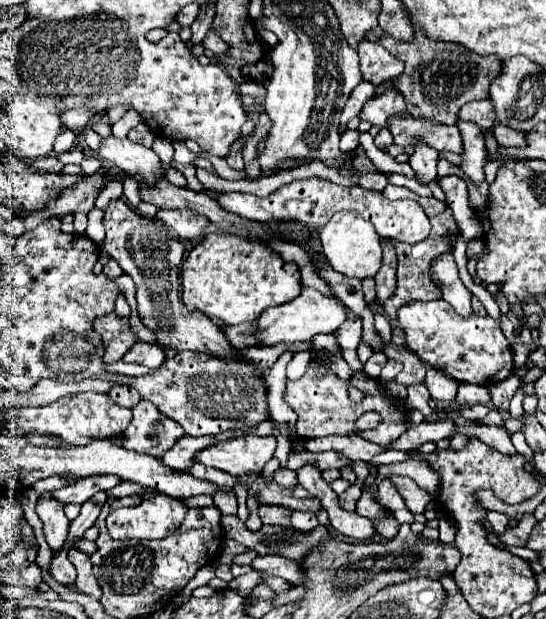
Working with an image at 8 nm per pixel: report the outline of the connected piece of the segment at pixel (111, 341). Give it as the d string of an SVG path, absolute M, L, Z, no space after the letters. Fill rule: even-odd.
M114 312L94 322L94 332L100 336L104 346L102 362L120 360L130 346L134 346L136 336L130 332L130 324L126 318L118 318Z

